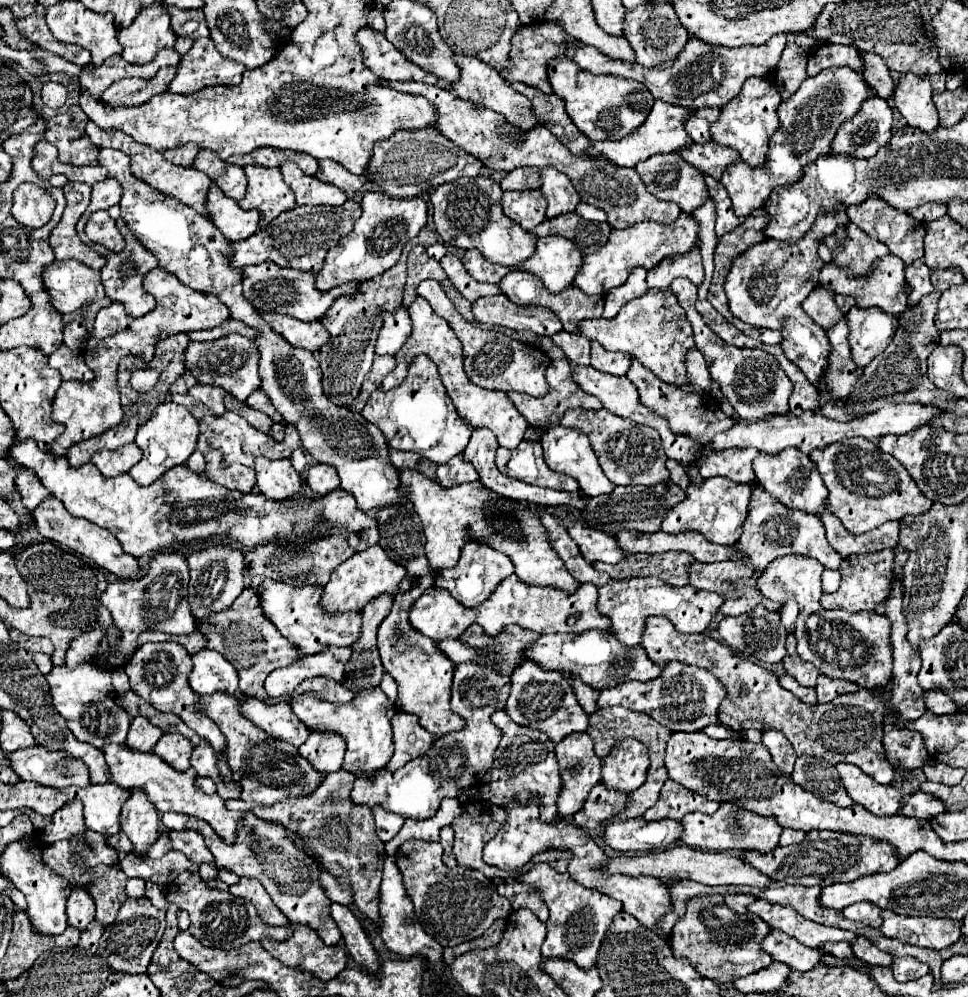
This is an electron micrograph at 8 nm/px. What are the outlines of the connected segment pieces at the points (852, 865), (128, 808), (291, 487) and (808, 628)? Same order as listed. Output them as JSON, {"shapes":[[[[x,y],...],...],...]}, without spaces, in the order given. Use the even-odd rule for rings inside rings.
{"shapes":[[[[813,830],[805,836],[801,844],[791,844],[785,848],[775,848],[773,852],[745,852],[743,860],[759,868],[759,872],[773,876],[773,880],[781,880],[785,884],[801,884],[801,886],[825,886],[835,882],[853,882],[859,876],[891,872],[897,868],[897,856],[893,848],[885,842],[873,842],[865,836],[851,836],[843,832],[831,830]]],[[[135,788],[121,810],[121,830],[135,846],[135,854],[145,856],[159,834],[159,814],[143,790]]],[[[257,460],[257,486],[269,500],[289,500],[301,490],[301,480],[291,460]]],[[[785,556],[773,560],[757,580],[761,594],[775,602],[791,598],[799,604],[799,618],[795,622],[797,654],[801,660],[811,662],[821,674],[839,680],[851,680],[863,688],[885,686],[891,680],[893,648],[891,648],[891,622],[877,612],[845,612],[821,608],[821,572],[823,566],[807,556]]]]}

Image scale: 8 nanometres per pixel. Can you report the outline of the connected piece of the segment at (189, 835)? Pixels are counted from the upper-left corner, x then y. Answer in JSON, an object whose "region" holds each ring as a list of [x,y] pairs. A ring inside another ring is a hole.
{"region":[[[169,832],[169,838],[173,842],[173,850],[187,854],[193,862],[213,864],[213,854],[209,852],[209,848],[205,848],[199,832]]]}

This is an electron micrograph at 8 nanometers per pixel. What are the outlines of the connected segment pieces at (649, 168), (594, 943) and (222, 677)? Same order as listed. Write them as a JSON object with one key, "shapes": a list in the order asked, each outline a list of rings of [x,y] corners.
{"shapes":[[[[673,152],[673,154],[655,154],[655,156],[639,162],[635,166],[635,170],[639,172],[639,176],[645,182],[647,190],[655,198],[667,200],[667,202],[675,202],[683,212],[691,214],[695,208],[699,208],[709,198],[703,172],[699,168],[691,166],[689,162],[685,162],[677,152]]],[[[537,864],[531,872],[523,874],[517,880],[533,884],[541,892],[545,904],[549,906],[547,938],[541,946],[543,958],[545,960],[551,960],[551,958],[571,960],[583,970],[593,968],[601,940],[603,940],[613,916],[621,912],[621,902],[617,902],[617,900],[613,900],[597,890],[591,890],[591,888],[577,884],[575,880],[569,878],[567,872],[559,874],[547,864]]],[[[203,648],[191,658],[193,658],[193,670],[189,676],[189,684],[197,694],[201,696],[213,692],[237,694],[239,688],[237,670],[219,652]]]]}

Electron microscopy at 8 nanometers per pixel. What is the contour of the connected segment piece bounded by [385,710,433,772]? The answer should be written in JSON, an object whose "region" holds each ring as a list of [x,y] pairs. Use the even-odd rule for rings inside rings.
{"region":[[[403,710],[395,712],[395,716],[391,718],[391,726],[393,726],[395,752],[385,768],[389,772],[395,772],[397,768],[405,766],[409,760],[425,754],[433,744],[433,736],[429,736],[429,732],[425,732],[419,726],[417,716],[407,714]]]}

